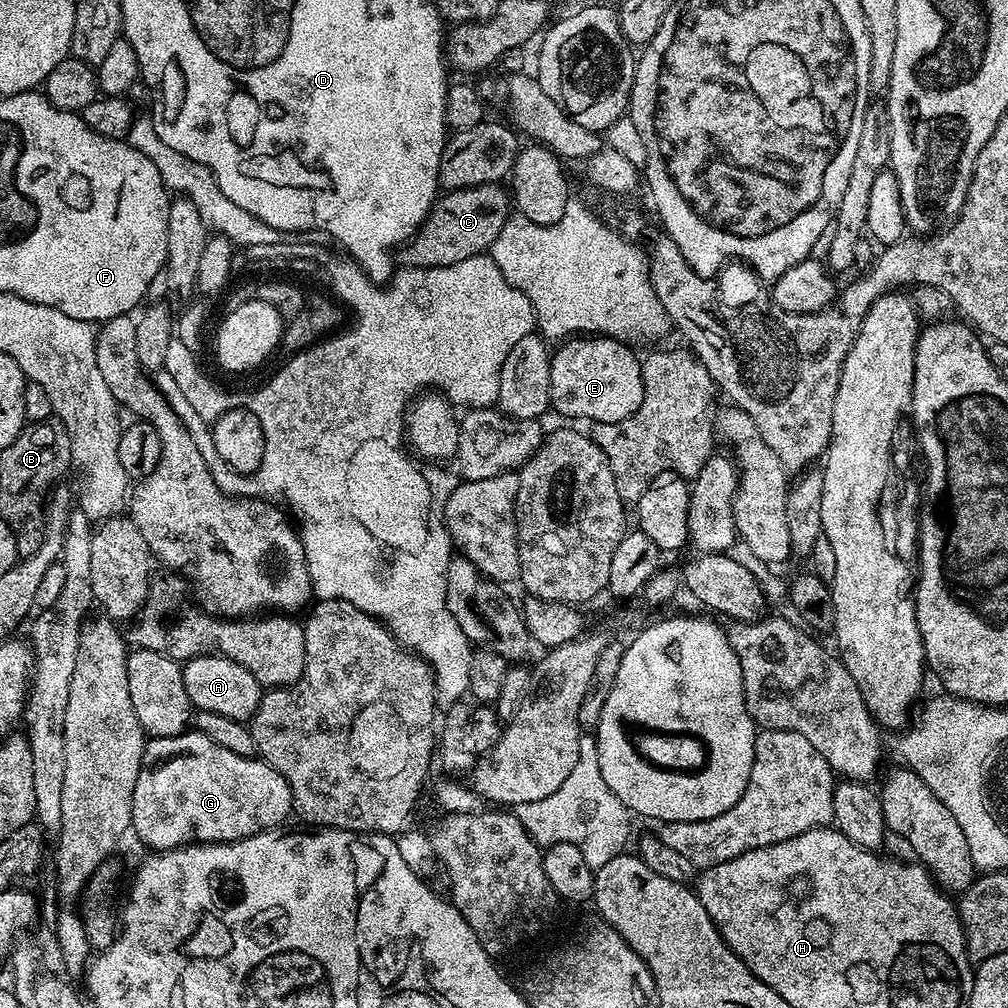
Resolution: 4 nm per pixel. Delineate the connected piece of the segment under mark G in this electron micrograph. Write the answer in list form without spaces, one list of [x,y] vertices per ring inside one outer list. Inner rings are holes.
[[[189,730],[177,736],[153,736],[144,745],[142,766],[138,770],[138,783],[134,785],[131,831],[134,833],[134,836],[136,832],[137,838],[142,843],[149,844],[149,849],[167,852],[170,848],[182,848],[186,844],[233,844],[235,840],[245,840],[251,836],[257,836],[260,832],[270,832],[279,829],[279,824],[288,815],[291,817],[293,812],[292,791],[286,782],[286,778],[282,778],[282,774],[278,774],[278,770],[271,768],[262,759],[234,754],[233,751],[226,750],[225,747],[212,741],[211,738],[200,731]]]

